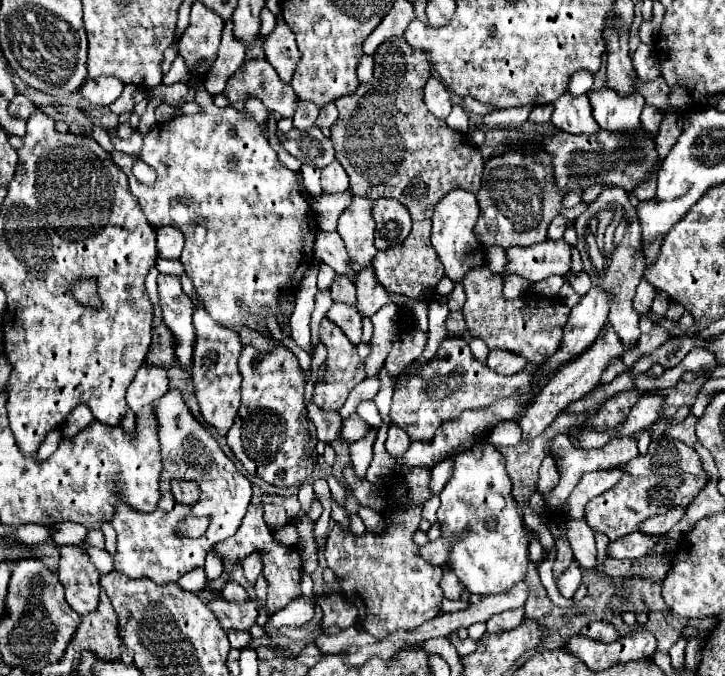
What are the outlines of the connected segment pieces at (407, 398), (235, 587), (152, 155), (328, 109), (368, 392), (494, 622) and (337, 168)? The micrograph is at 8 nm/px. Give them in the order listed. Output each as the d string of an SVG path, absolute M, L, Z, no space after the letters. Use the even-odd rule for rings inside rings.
M447 336L443 338L435 358L421 366L415 366L415 362L409 364L409 370L405 374L399 374L393 384L395 392L389 412L391 422L405 430L413 442L427 442L443 422L459 418L465 410L485 410L495 400L509 398L513 394L529 396L533 392L535 372L525 368L511 376L497 374L495 370L489 370L483 362L475 360L463 338Z
M227 582L221 590L221 596L231 600L231 602L243 602L243 598L247 598L247 592L243 586L239 586L237 582Z
M203 82L195 84L193 90L195 90L195 102L201 106L201 112L197 112L197 114L193 114L193 116L177 116L177 118L173 118L173 120L159 122L159 124L155 124L155 126L151 128L149 134L145 134L145 144L143 144L143 148L141 148L141 152L139 152L139 158L145 160L149 166L153 166L153 170L157 172L155 184L145 186L145 184L141 184L141 182L133 176L131 166L133 166L133 162L135 162L135 156L113 150L113 152L111 152L111 158L113 158L113 162L129 176L129 190L131 190L131 194L139 200L139 208L143 210L143 214L145 214L145 218L149 220L149 224L151 224L153 228L159 228L159 226L175 226L175 228L179 228L179 230L183 232L183 236L185 236L185 248L183 248L179 260L181 260L181 264L183 264L187 276L193 280L195 294L197 294L199 302L203 304L203 308L209 312L209 316L211 316L215 322L219 322L221 326L225 326L225 328L245 328L245 326L247 326L247 324L245 324L245 316L257 314L263 322L267 322L267 312L271 312L271 314L277 318L277 324L279 324L283 336L289 338L289 336L291 336L289 324L281 326L281 322L279 322L281 298L285 296L285 290L297 290L297 286L299 286L303 274L307 272L309 264L313 262L313 240L315 240L315 234L317 234L317 226L315 226L311 208L309 208L309 204L305 202L305 198L299 194L297 180L295 180L295 172L289 170L289 168L285 168L285 166L281 164L277 152L269 146L269 142L267 142L267 138L265 138L265 132L263 132L263 130L265 130L265 126L267 126L269 112L262 101L258 98L248 97L244 103L245 114L247 114L247 116L243 116L243 114L231 110L229 106L227 106L227 108L215 106L215 104L213 104L213 98L211 98L211 94L205 90Z
M329 102L329 104L325 104L325 106L321 108L315 126L317 126L317 128L331 128L335 120L337 120L337 108L335 108L333 102Z
M377 376L366 378L359 383L349 394L345 404L339 410L343 421L345 418L356 412L358 405L367 400L373 400L378 391L380 390L381 384Z
M516 608L491 616L491 618L487 620L487 634L507 632L507 630L517 628L517 626L523 622L523 614L525 614L523 608Z
M331 162L329 166L323 168L321 186L323 186L325 194L339 194L339 192L349 190L347 172L343 170L343 166L339 162Z

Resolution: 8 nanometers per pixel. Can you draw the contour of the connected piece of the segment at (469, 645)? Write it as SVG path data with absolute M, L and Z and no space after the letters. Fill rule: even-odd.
M451 634L451 636L449 636L449 640L451 640L451 644L457 648L457 652L459 652L461 656L467 656L467 654L475 652L475 648L477 648L477 644L479 644L479 642L475 642L475 640L471 640L471 638L467 638L467 640L459 642L459 640L455 638L455 634Z

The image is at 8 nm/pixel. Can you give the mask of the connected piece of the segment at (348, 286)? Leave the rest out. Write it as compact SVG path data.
M336 275L334 282L330 288L333 302L348 303L356 307L356 287L347 277L343 275Z

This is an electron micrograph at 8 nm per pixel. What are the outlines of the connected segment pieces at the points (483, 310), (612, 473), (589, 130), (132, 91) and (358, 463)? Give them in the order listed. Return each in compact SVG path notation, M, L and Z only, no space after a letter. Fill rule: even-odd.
M487 266L471 268L463 276L463 286L467 294L463 310L471 336L483 338L489 348L505 348L509 352L515 352L535 366L541 366L559 350L563 340L563 326L567 324L571 312L561 300L551 300L535 294L505 300L501 294L503 282L499 282L499 276L493 274Z
M605 470L605 472L587 472L587 474L583 474L583 478L579 480L579 486L575 486L575 490L571 492L571 496L565 504L565 512L573 520L581 520L585 504L591 498L609 490L611 486L615 486L621 480L623 474L625 474L625 470L609 470L609 472Z
M565 92L559 100L555 100L551 124L569 134L595 134L599 130L589 98L585 94L571 96Z
M132 84L125 85L120 97L109 108L113 113L120 115L124 112L132 112L135 105L145 98L145 92Z
M373 428L365 438L349 444L349 452L351 452L351 464L353 464L353 472L359 480L365 480L365 472L371 464L371 456L373 456L373 442L377 436L377 428Z

